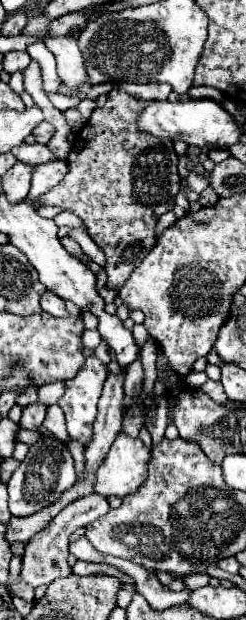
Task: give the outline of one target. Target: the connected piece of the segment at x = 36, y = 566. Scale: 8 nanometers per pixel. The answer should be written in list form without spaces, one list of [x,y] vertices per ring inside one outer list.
[[[88,495],[88,497],[80,497],[74,503],[66,505],[54,519],[52,523],[40,531],[38,535],[34,535],[34,539],[30,539],[30,543],[26,545],[26,553],[22,557],[22,571],[20,571],[20,579],[26,581],[32,587],[40,587],[40,585],[48,585],[58,577],[66,577],[72,569],[68,565],[68,537],[78,529],[78,527],[86,527],[88,523],[92,523],[94,519],[106,515],[106,511],[110,509],[106,497],[102,495]]]

